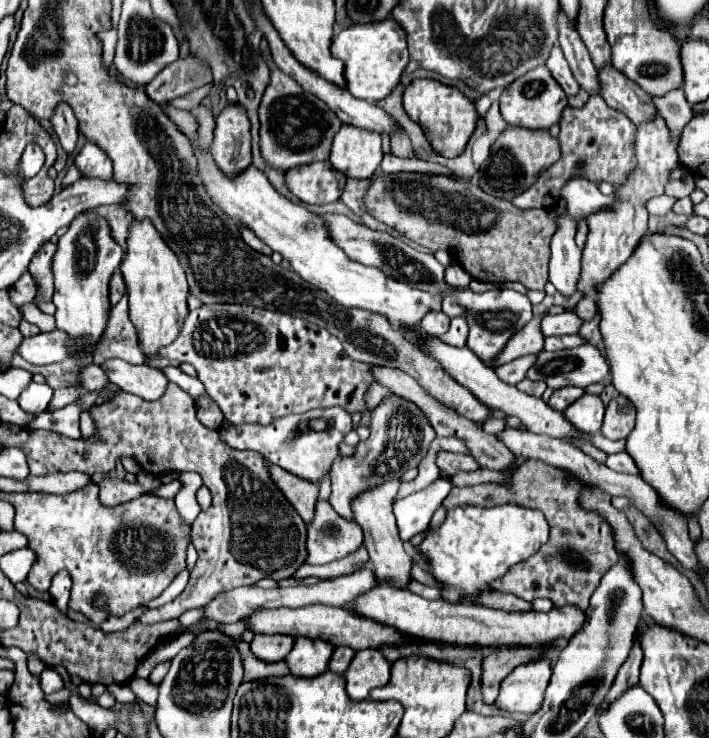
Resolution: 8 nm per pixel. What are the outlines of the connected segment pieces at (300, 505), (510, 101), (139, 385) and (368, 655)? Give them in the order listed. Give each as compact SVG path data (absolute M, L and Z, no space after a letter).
M268 465L268 473L284 497L290 501L290 505L304 519L304 523L310 523L318 499L318 483L308 483L306 479L300 479L298 475L292 475L290 471L284 471L276 465Z
M542 65L528 71L504 89L504 93L500 95L500 113L510 125L520 125L526 129L548 129L550 125L560 121L560 113L566 107L566 103L568 101L562 87L556 83L556 79L552 79L550 71Z
M108 359L100 367L108 371L108 379L122 391L136 393L148 401L160 399L168 385L168 379L162 375L162 371L148 365L130 365L122 359Z
M358 651L344 673L348 697L362 701L368 697L368 691L382 687L390 679L390 663L380 651Z

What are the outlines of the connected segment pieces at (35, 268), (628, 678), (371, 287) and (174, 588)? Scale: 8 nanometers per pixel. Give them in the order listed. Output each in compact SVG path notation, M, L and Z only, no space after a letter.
M44 243L38 253L32 257L32 263L28 267L34 283L36 283L36 297L34 297L34 303L44 303L44 301L52 301L52 291L54 291L54 285L52 285L52 269L50 269L50 263L52 263L52 255L56 251L56 245L54 243Z
M636 635L634 645L632 645L632 651L630 651L628 659L622 663L622 667L620 667L620 671L618 671L618 675L616 675L616 679L614 679L608 695L606 695L606 701L602 703L604 707L606 707L608 703L612 703L614 699L618 699L618 697L626 691L626 687L632 687L632 685L638 683L640 665L642 665L642 647L640 647L638 635Z
M196 105L194 109L190 109L190 113L198 121L194 137L194 155L198 159L200 179L208 195L212 195L212 201L230 219L234 219L238 225L252 229L260 241L264 241L272 251L280 253L282 259L286 259L304 281L326 291L342 307L358 307L384 315L392 325L418 325L428 311L441 311L442 297L422 293L396 279L388 279L378 267L366 267L348 259L348 255L344 255L344 251L340 251L340 247L332 243L332 237L328 235L328 225L322 221L322 217L276 193L274 187L268 183L266 175L254 165L248 167L244 175L228 179L228 175L224 175L216 167L216 163L212 163L212 157L208 153L208 135L214 133L212 111L204 105Z
M185 568L174 578L171 584L164 590L162 595L156 599L156 601L152 599L150 603L144 603L144 605L154 609L154 607L160 607L160 605L173 601L176 597L178 597L178 595L180 595L180 593L182 593L182 591L184 591L186 585L188 584L189 576L190 572L187 568Z

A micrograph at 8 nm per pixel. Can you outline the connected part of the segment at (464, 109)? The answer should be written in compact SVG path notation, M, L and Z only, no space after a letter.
M414 79L404 89L402 103L408 117L424 129L426 139L432 143L432 149L438 155L458 157L464 151L472 131L476 129L478 113L474 109L474 103L468 101L458 89L446 87L434 79Z

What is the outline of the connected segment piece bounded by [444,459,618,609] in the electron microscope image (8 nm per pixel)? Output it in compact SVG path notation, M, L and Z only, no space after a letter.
M530 459L512 473L510 485L482 483L470 487L454 487L444 499L444 507L454 509L460 505L476 505L486 509L494 505L514 503L520 507L540 509L552 527L548 543L522 565L512 565L504 577L490 583L490 589L512 593L529 602L536 598L548 598L552 599L554 607L576 605L580 609L588 609L588 601L602 575L618 561L618 551L608 523L604 523L600 515L592 515L580 507L582 487L584 483L568 477L562 469Z

